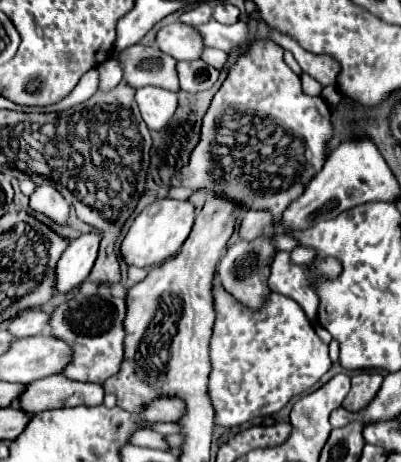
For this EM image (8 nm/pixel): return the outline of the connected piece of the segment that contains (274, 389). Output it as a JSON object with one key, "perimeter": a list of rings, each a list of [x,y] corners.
{"perimeter":[[[215,285],[215,327],[211,337],[211,377],[209,377],[209,395],[215,407],[215,423],[221,427],[241,425],[245,421],[259,417],[267,417],[277,413],[287,401],[295,395],[301,395],[309,387],[313,387],[331,367],[327,345],[317,337],[313,325],[305,317],[303,309],[293,301],[279,293],[273,293],[261,311],[247,311],[245,307],[237,307],[237,303]]]}

